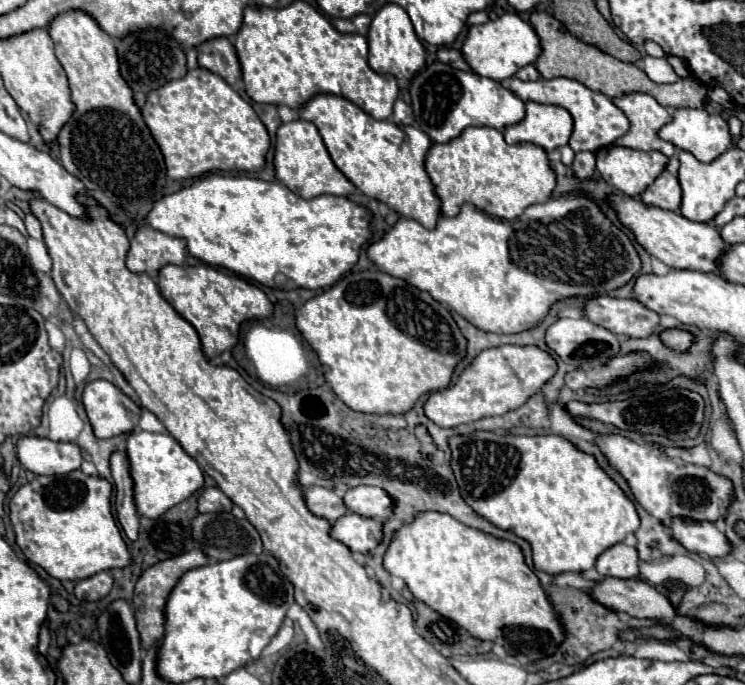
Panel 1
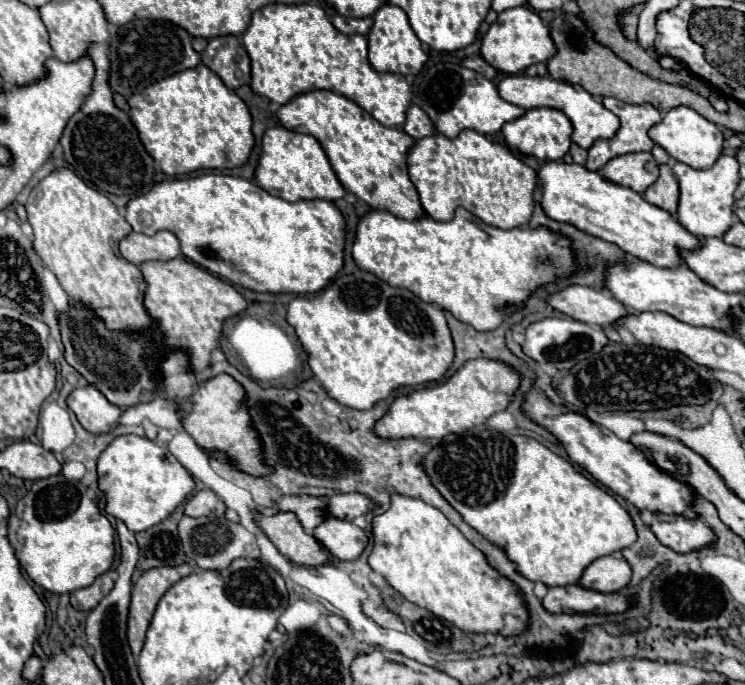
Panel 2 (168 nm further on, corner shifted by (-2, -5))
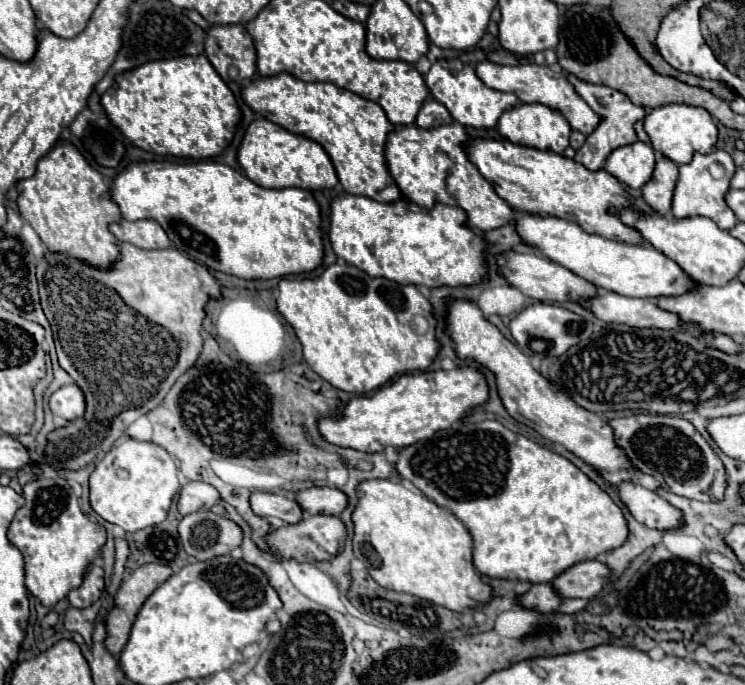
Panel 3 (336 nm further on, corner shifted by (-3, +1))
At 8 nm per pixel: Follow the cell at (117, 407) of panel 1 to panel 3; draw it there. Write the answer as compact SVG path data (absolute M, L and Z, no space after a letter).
M69 384L59 388L57 392L51 394L49 398L49 408L53 412L55 418L61 420L75 420L83 414L85 410L85 402L83 402L83 392L79 390L79 386Z

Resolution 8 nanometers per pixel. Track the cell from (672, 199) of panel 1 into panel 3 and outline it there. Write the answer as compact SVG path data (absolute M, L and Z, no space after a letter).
M657 154L657 164L651 180L643 186L641 194L645 202L659 214L667 216L671 212L671 200L673 190L677 184L677 164L665 158L663 154Z

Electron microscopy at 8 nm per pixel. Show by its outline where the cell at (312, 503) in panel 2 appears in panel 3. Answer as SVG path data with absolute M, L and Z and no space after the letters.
M253 492L249 496L249 504L251 510L261 516L261 518L281 518L289 524L299 522L303 510L299 508L299 504L287 496L279 496L279 494L269 494L269 492Z

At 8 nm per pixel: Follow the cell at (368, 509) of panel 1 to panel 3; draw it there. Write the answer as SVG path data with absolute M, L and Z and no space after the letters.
M313 486L293 494L293 500L309 514L339 516L347 506L347 496L337 488Z

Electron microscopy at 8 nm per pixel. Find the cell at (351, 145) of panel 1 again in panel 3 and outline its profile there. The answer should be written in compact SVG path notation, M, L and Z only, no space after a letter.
M287 72L253 80L241 90L241 98L255 114L321 144L345 192L375 198L377 202L395 202L395 198L401 198L401 190L395 186L385 162L385 140L393 124L373 100L329 82L303 82Z

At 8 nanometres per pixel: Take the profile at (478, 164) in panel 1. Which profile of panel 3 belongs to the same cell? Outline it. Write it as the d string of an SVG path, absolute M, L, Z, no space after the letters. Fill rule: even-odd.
M457 122L437 128L421 130L419 126L395 128L385 142L385 160L391 178L401 194L417 206L431 208L437 200L449 206L459 206L467 214L465 226L473 230L493 230L505 226L513 218L513 208L501 200L493 186L479 174L477 166L467 158L465 142L469 140L465 128ZM447 188L447 196L445 196Z

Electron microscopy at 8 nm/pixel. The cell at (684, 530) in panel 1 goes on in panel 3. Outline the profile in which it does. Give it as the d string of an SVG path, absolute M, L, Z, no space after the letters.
M619 482L613 484L613 488L617 488L621 502L637 522L643 522L655 530L669 530L679 526L679 510L675 510L675 506L663 500L657 492L647 490L635 482Z

